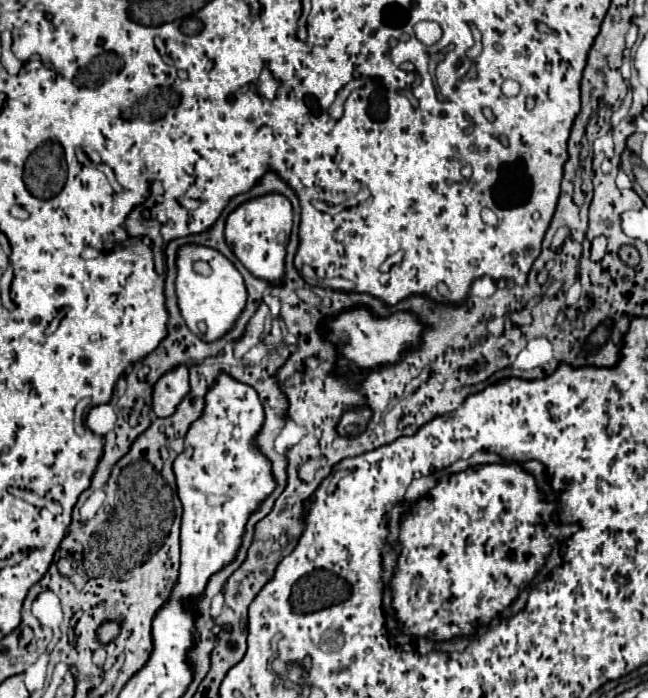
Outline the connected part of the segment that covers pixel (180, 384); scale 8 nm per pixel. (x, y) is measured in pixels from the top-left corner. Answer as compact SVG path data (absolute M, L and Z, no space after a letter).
M184 364L168 370L158 378L152 388L152 410L156 416L166 418L178 406L178 400L186 396L188 386L188 368Z

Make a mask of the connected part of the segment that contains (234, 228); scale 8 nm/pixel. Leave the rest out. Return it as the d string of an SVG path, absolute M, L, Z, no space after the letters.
M278 192L264 194L252 200L246 200L238 208L234 208L226 218L224 238L230 250L236 254L236 258L256 276L262 280L268 280L272 284L278 284L282 278L284 268L284 256L286 256L286 242L282 240L290 236L292 230L292 206L290 200Z

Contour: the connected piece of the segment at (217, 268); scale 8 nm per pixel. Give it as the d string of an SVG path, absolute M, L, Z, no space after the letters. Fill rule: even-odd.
M186 244L178 248L176 254L176 296L178 296L178 308L182 312L182 318L186 320L188 328L198 334L202 340L212 342L220 338L226 330L232 328L238 314L242 312L246 304L246 286L240 276L240 272L234 268L234 264L222 256L218 250L208 246L196 246ZM194 264L209 264L211 273L202 275L194 271Z

